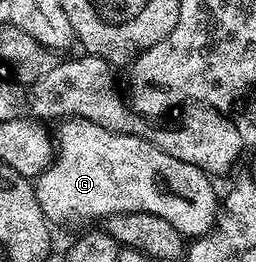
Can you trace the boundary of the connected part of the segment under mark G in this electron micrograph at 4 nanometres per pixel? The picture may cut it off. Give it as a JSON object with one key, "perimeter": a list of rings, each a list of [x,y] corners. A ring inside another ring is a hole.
{"perimeter":[[[67,117],[59,125],[62,126],[58,129],[58,137],[56,133],[56,148],[50,166],[34,181],[34,194],[51,226],[74,225],[77,221],[90,221],[93,217],[105,219],[115,213],[151,213],[160,215],[160,219],[168,219],[175,231],[186,239],[203,237],[215,228],[220,193],[210,182],[213,181],[211,174],[192,163],[172,159],[172,155],[156,147],[153,141],[134,133],[124,135],[108,131],[108,127],[96,127],[96,123],[88,123],[88,119],[79,117]]]}

